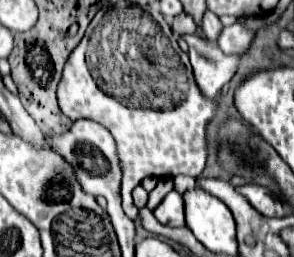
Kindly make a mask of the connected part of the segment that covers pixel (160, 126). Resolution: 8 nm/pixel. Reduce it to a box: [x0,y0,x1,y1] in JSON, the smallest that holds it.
[58,39,218,219]

